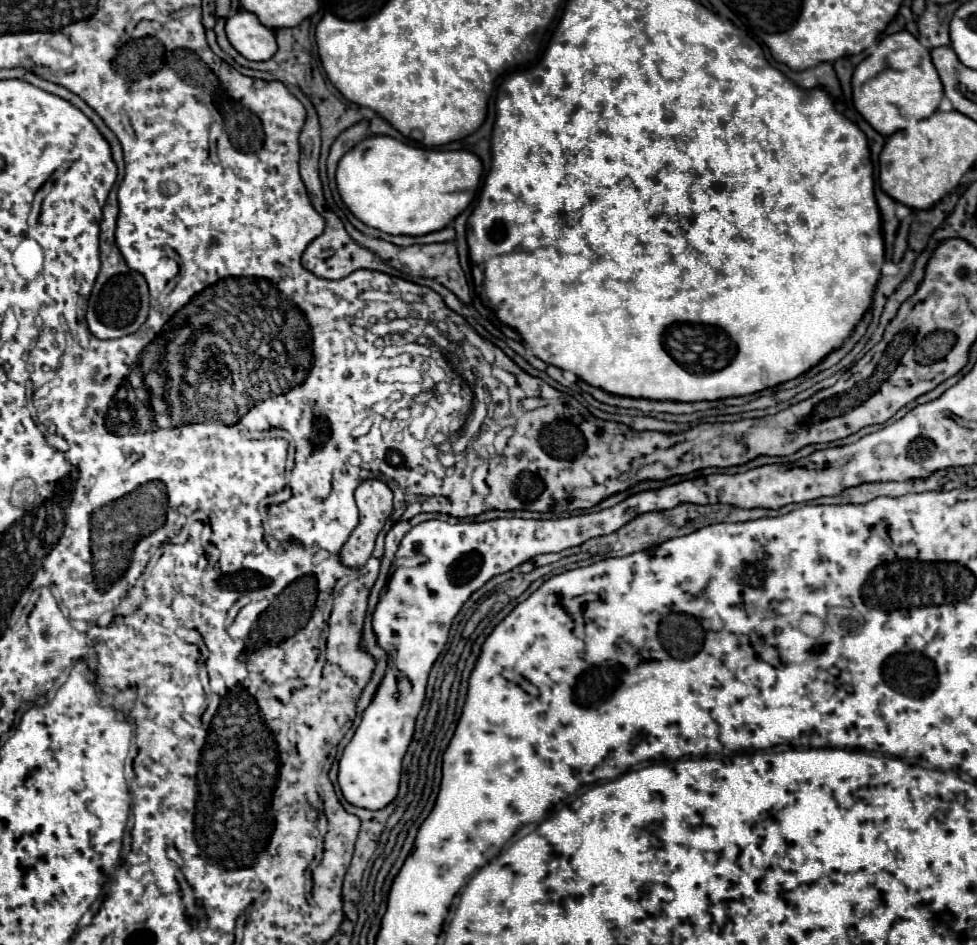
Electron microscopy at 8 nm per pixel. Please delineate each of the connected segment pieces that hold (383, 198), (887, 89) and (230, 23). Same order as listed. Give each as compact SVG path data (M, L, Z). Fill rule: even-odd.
M369 136L339 160L337 190L347 208L363 224L387 234L423 236L447 228L471 204L481 180L481 170L481 160L467 150L429 150L409 146L391 136Z
M897 32L885 36L875 52L867 56L853 72L853 106L857 112L883 136L891 136L901 130L905 120L929 118L943 96L943 86L937 70L931 62L929 50L919 44L909 32Z
M239 10L225 22L225 34L231 46L247 60L261 62L275 54L277 42L271 28L263 26L255 14Z

